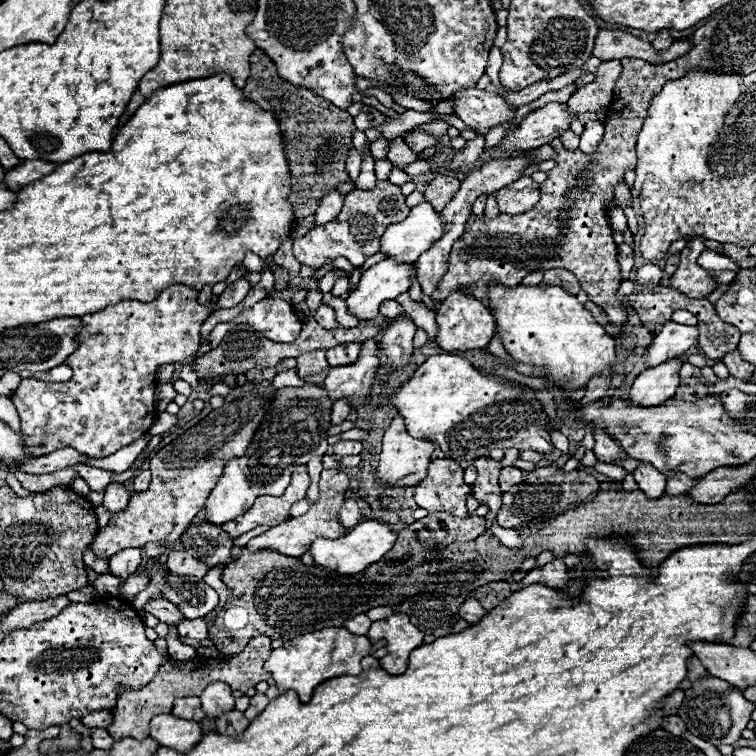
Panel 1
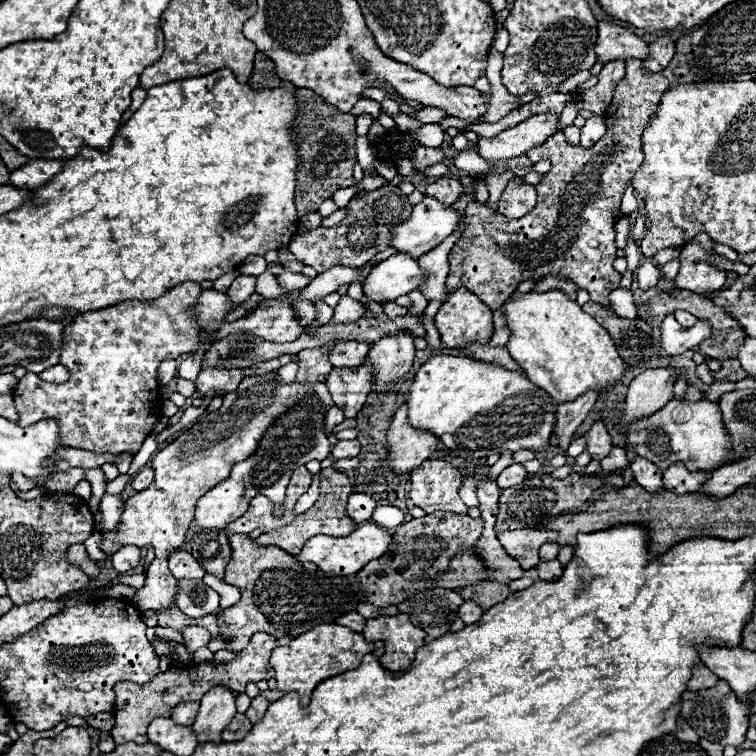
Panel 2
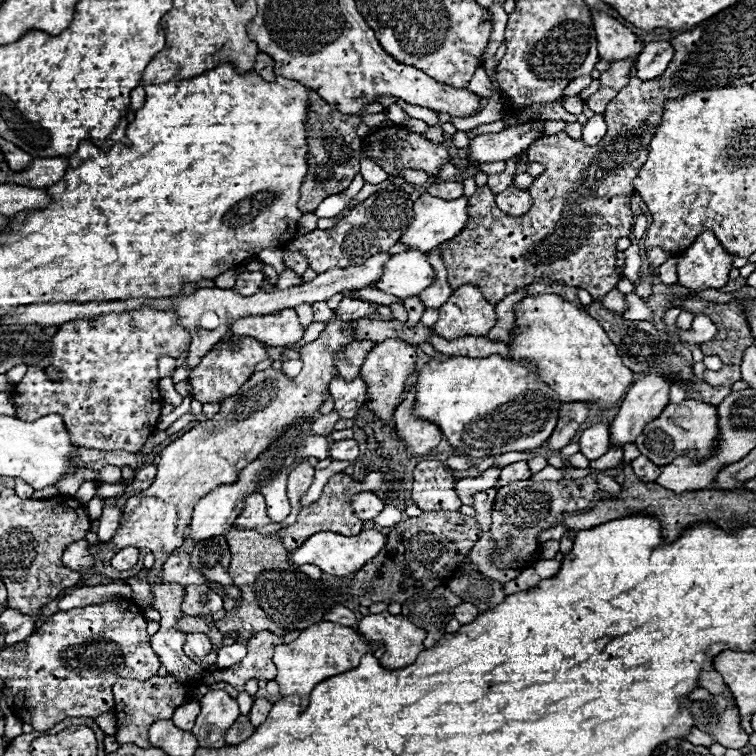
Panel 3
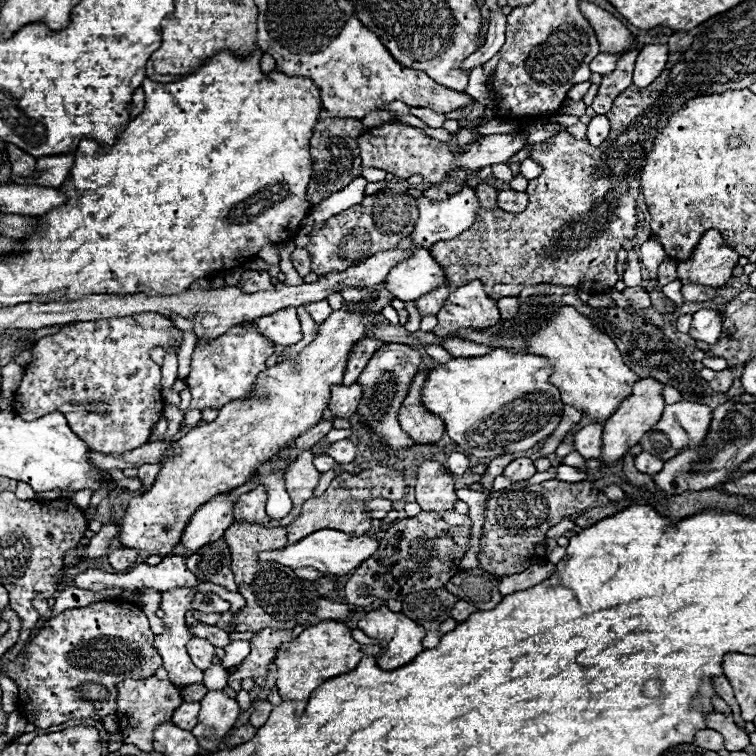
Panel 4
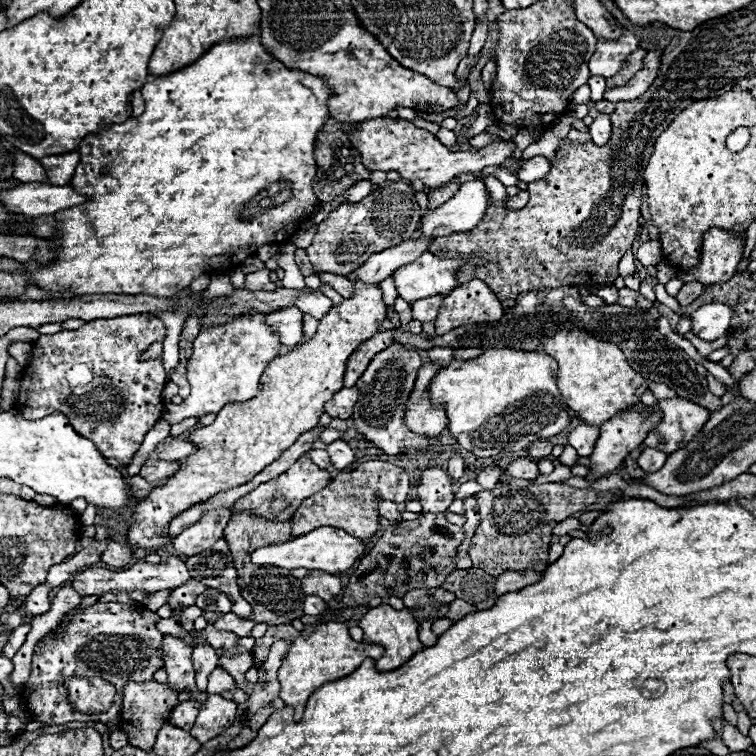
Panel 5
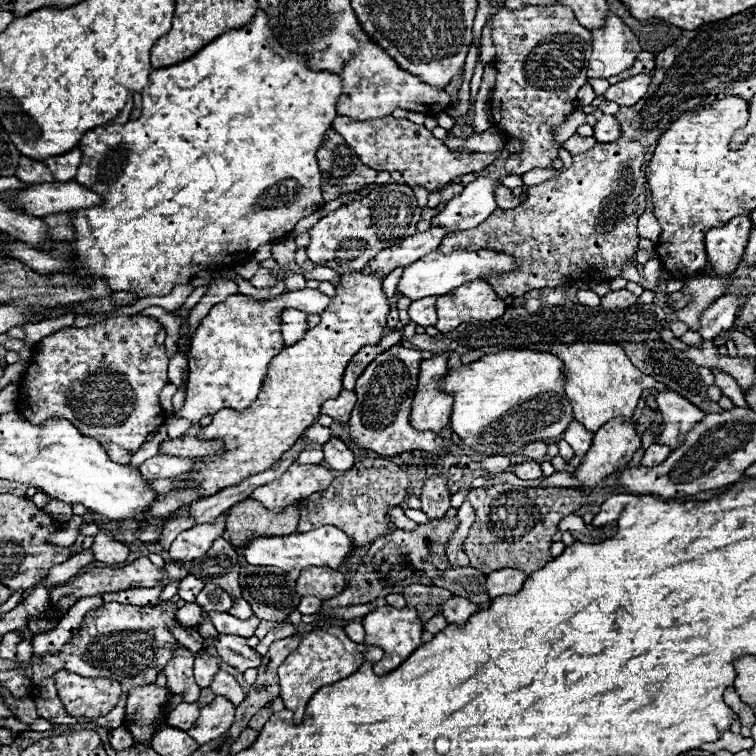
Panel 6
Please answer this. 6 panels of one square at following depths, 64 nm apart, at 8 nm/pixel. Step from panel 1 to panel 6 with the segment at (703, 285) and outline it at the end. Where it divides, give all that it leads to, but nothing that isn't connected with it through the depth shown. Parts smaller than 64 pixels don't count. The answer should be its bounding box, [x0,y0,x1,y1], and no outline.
[704,216,750,276]

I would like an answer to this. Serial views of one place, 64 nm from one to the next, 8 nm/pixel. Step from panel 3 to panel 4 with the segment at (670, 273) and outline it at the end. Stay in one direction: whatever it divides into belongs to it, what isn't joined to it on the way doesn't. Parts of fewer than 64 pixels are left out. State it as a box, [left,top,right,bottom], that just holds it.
[658,258,677,286]

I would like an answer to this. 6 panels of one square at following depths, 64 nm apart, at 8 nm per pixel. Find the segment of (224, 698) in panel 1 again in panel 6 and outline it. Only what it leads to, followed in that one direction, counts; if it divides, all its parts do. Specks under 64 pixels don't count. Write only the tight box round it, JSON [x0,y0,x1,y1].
[188,696,234,746]

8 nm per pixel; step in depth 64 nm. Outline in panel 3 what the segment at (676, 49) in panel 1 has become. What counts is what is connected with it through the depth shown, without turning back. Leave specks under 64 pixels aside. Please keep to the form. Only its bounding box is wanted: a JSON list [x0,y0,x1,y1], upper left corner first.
[594,10,644,60]

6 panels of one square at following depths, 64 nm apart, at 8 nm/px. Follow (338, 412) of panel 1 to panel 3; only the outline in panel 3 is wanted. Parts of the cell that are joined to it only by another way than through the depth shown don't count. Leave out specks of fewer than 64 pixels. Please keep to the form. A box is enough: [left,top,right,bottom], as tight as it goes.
[312,412,338,436]

